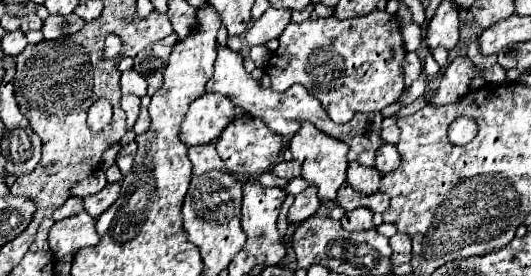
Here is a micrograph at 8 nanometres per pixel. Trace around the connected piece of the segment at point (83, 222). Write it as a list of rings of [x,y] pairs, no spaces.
[[[81,211],[79,215],[55,223],[47,239],[57,259],[61,259],[67,253],[75,253],[83,247],[93,247],[99,243],[99,235],[95,231],[95,219],[87,211]]]

